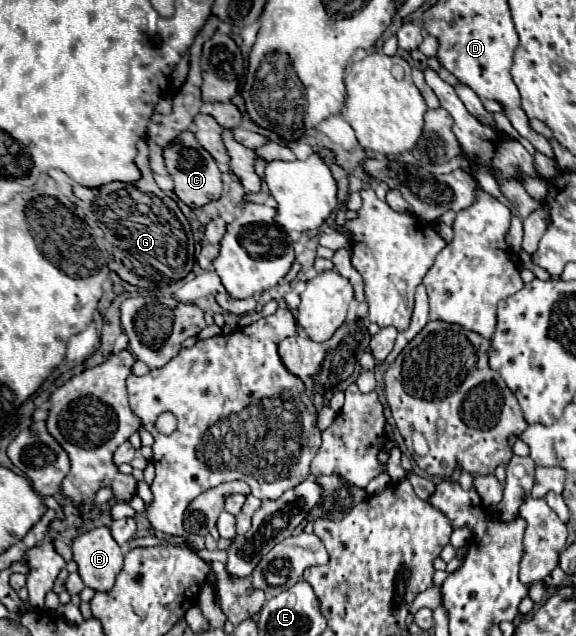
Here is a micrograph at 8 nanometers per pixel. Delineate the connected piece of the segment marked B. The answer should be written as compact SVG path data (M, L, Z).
M101 526L77 536L71 548L85 586L95 592L109 592L123 566L123 552L109 528Z

